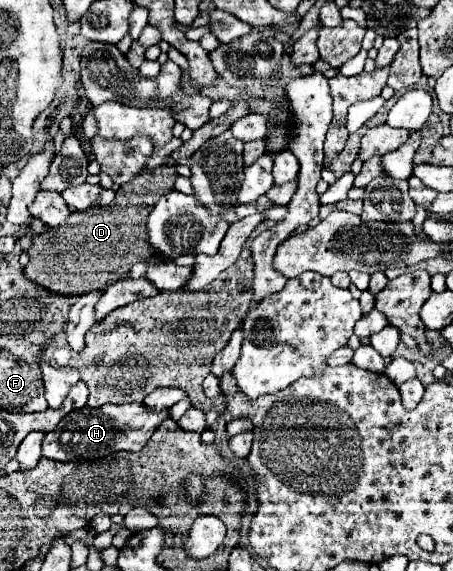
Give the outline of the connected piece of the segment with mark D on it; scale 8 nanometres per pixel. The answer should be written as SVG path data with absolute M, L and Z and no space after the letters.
M174 165L148 169L142 177L116 191L114 205L92 205L86 211L72 211L62 225L48 227L44 233L32 237L32 247L26 251L30 255L24 269L26 277L58 295L84 295L126 277L134 263L144 261L144 255L156 251L146 241L148 235L144 223L148 211L156 205L156 199L160 199L164 191L174 189L174 177Z

